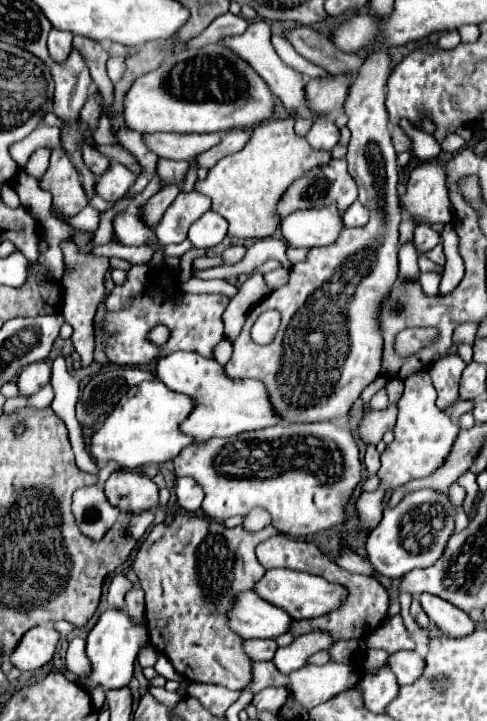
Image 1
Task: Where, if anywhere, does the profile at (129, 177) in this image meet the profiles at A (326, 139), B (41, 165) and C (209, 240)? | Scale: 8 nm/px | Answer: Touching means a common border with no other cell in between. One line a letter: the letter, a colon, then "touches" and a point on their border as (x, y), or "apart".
A: apart
B: apart
C: apart

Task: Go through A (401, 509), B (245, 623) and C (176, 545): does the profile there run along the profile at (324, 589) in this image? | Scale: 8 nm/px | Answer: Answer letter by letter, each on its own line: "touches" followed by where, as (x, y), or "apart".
A: apart
B: touches (272, 604)
C: touches (259, 579)

